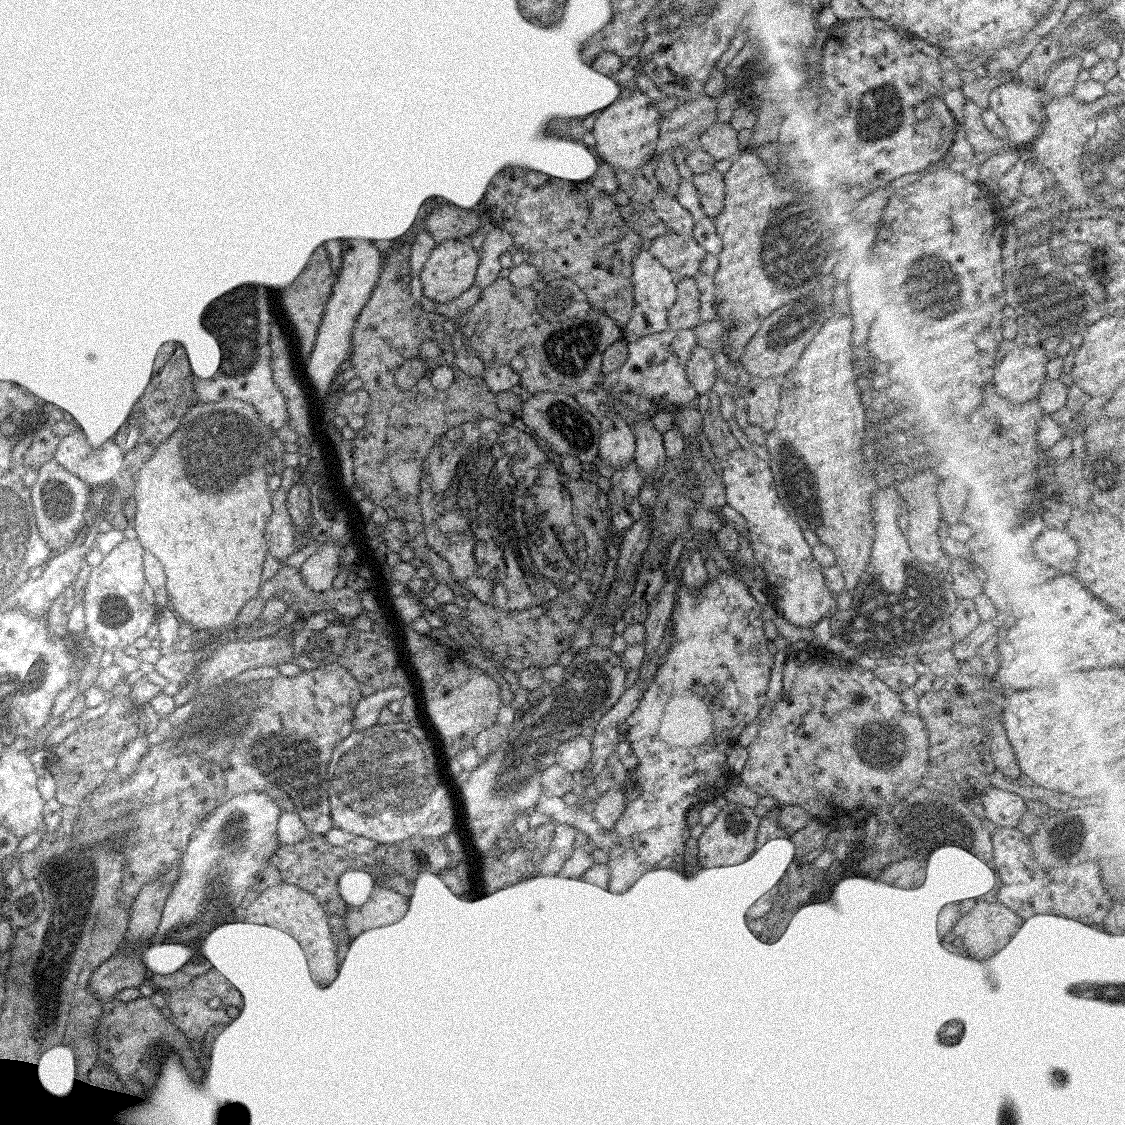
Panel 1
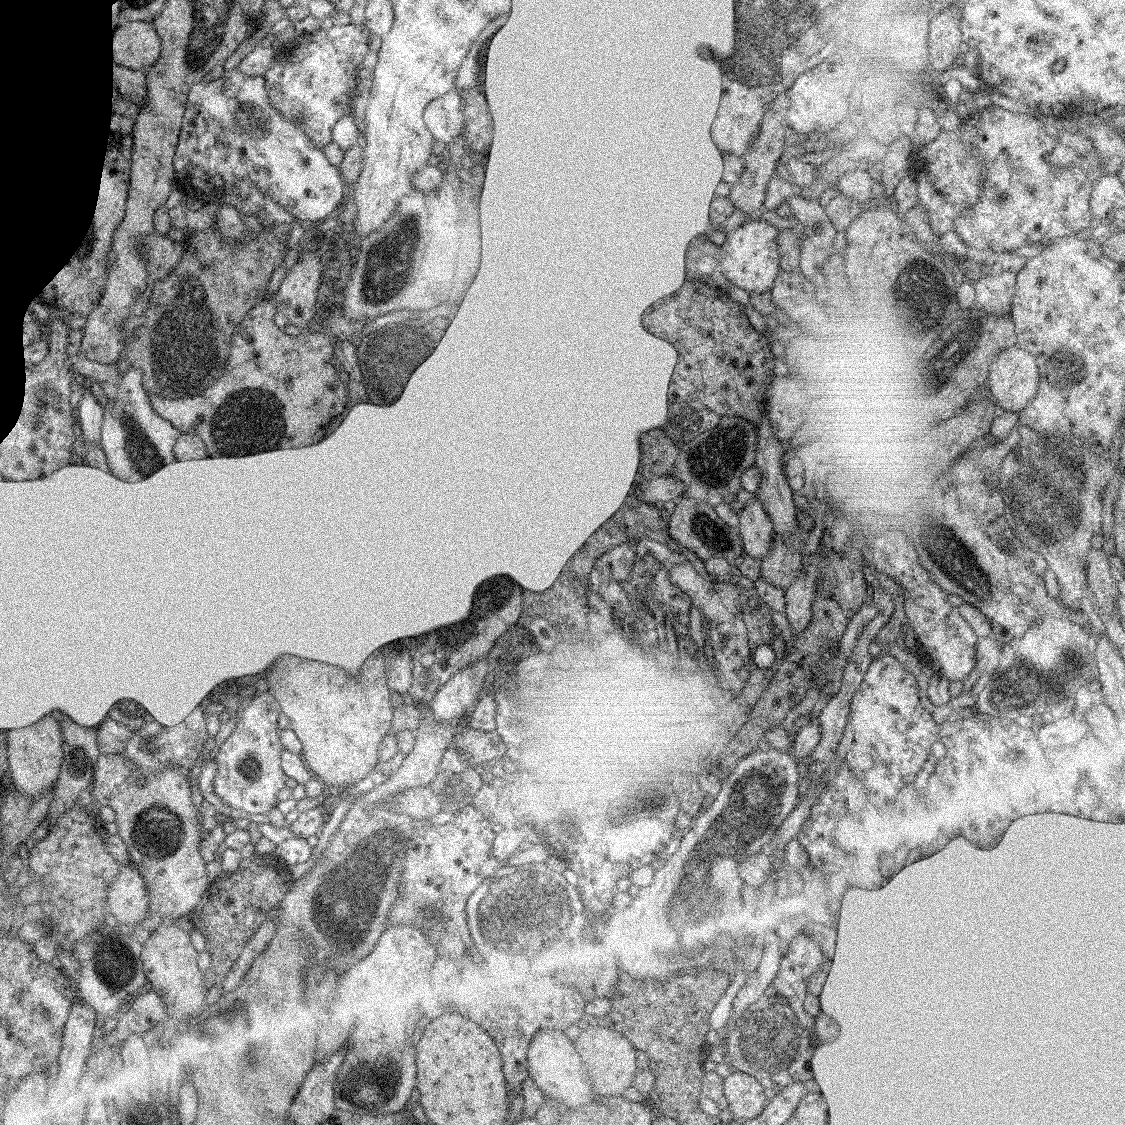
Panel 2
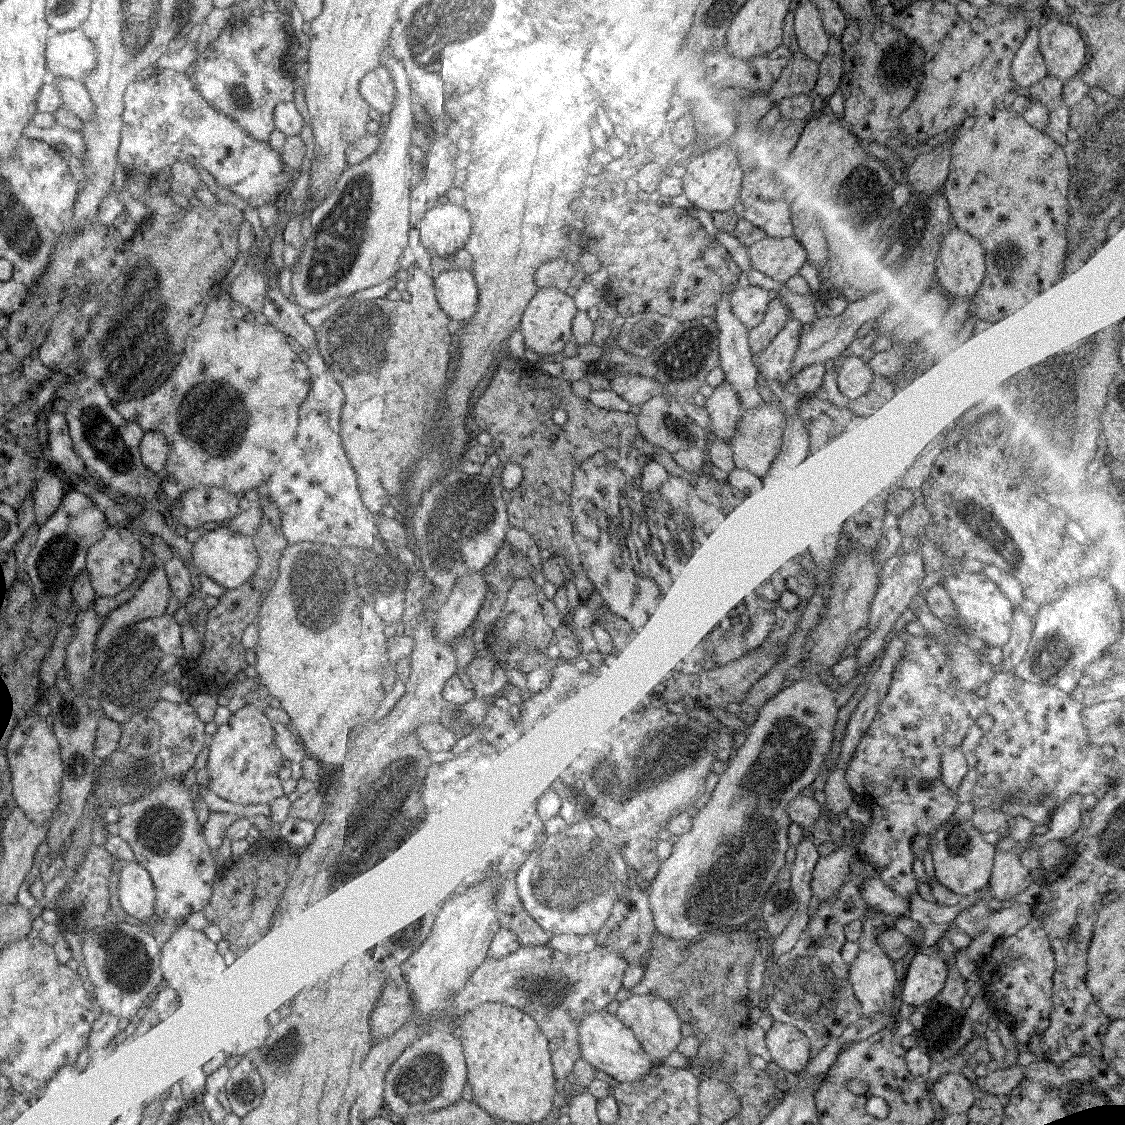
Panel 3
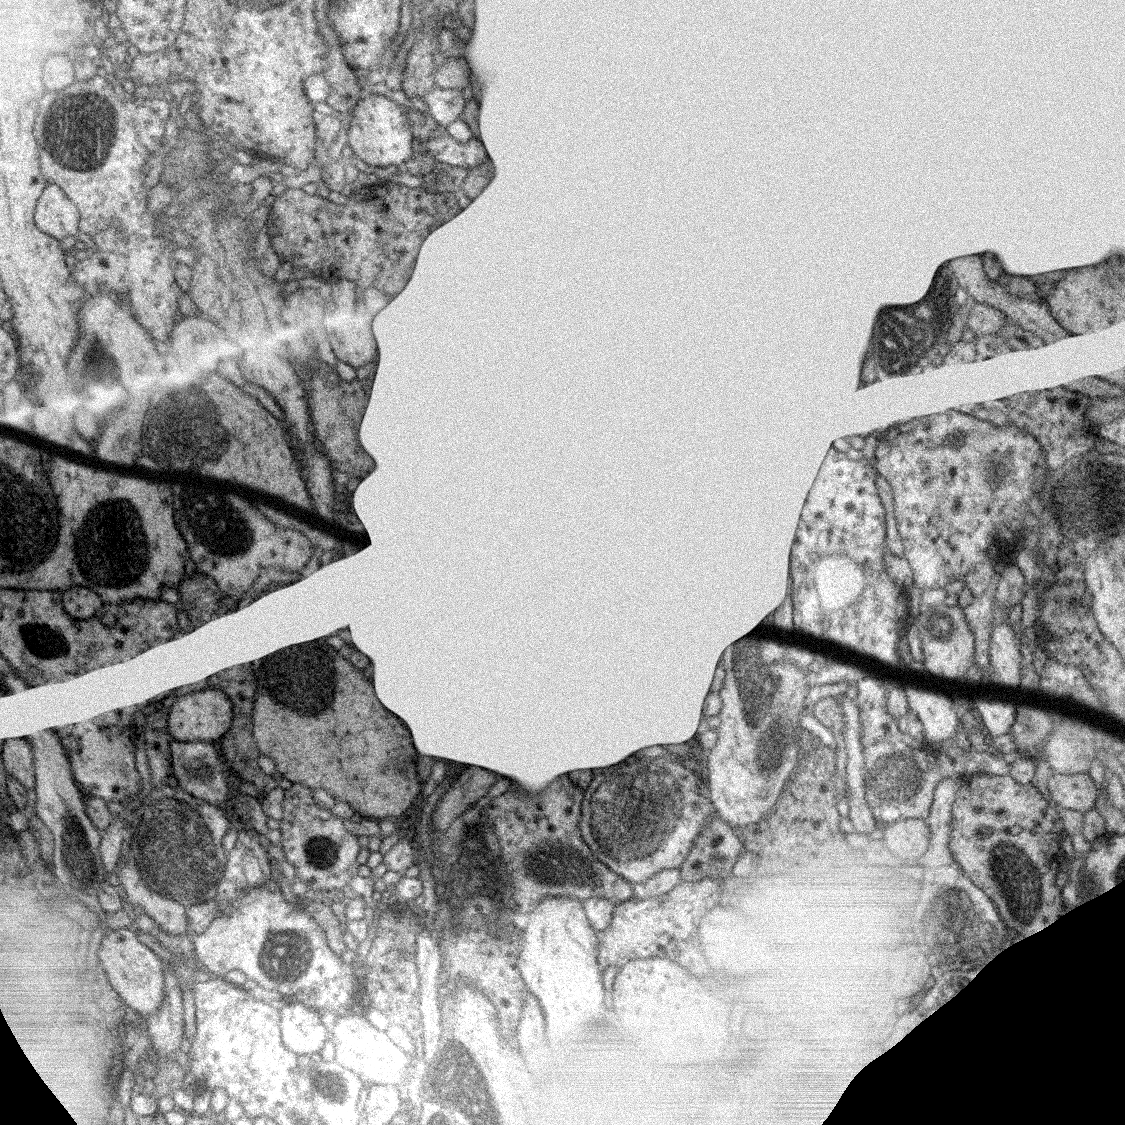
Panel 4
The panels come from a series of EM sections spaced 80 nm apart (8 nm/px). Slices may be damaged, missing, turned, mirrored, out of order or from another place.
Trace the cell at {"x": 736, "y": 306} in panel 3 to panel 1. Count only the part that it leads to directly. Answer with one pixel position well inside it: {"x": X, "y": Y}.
{"x": 655, "y": 293}

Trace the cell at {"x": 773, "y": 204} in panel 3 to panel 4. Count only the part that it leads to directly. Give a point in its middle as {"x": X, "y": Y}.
{"x": 472, "y": 154}

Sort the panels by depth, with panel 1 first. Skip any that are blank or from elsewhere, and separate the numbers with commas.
1, 4, 2, 3

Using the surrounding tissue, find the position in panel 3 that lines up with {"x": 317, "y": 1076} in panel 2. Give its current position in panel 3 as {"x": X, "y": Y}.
{"x": 367, "y": 1074}

